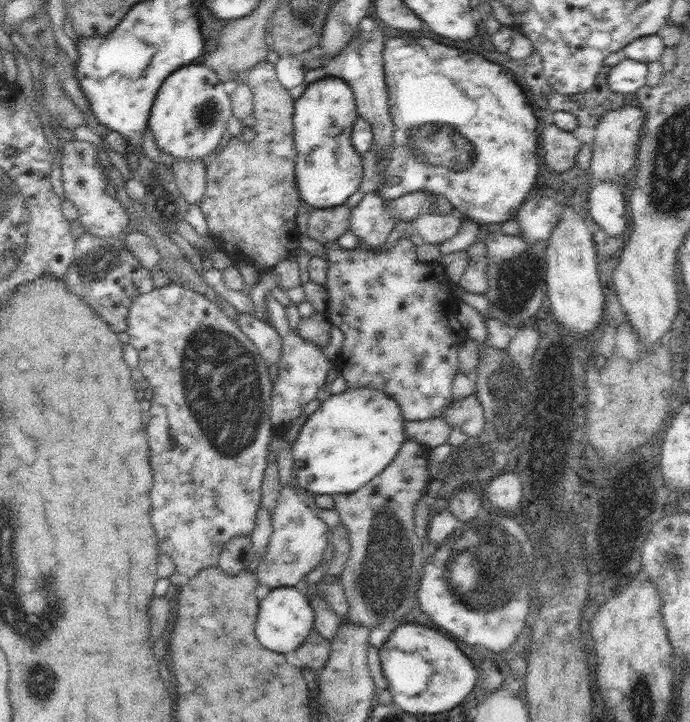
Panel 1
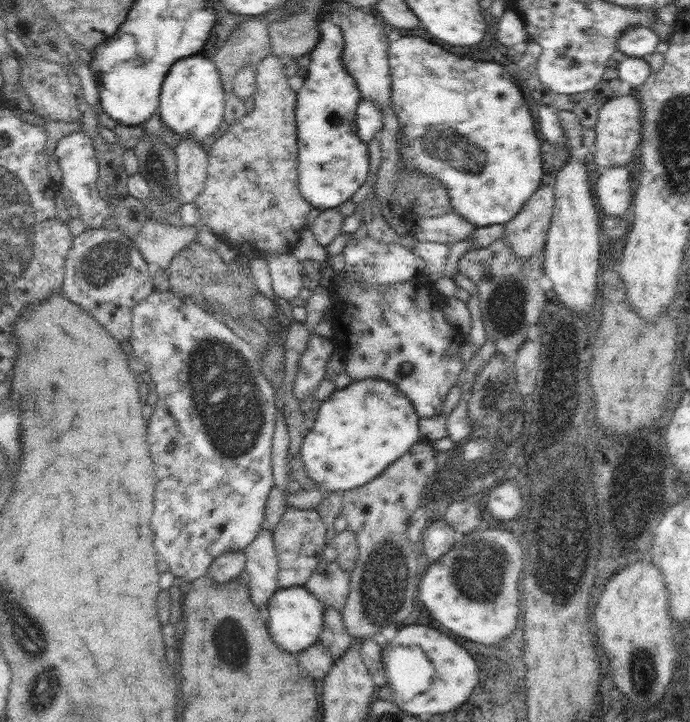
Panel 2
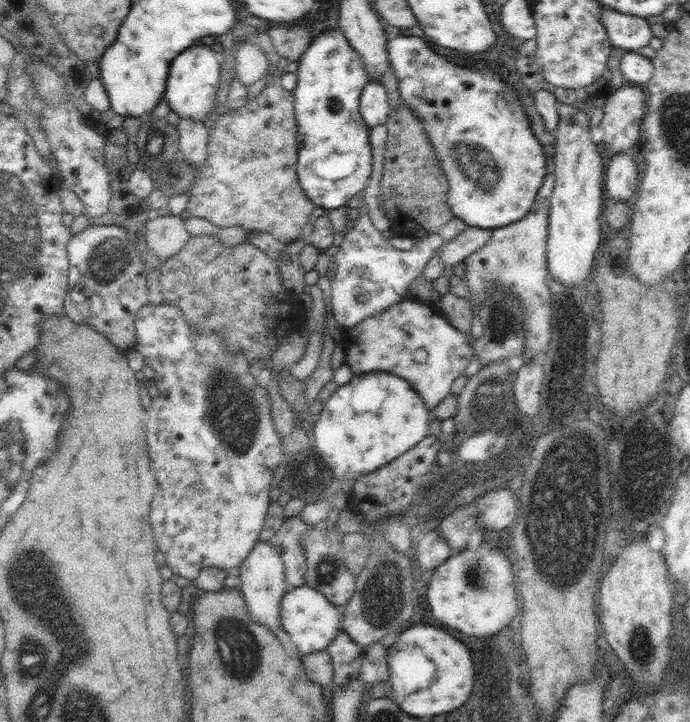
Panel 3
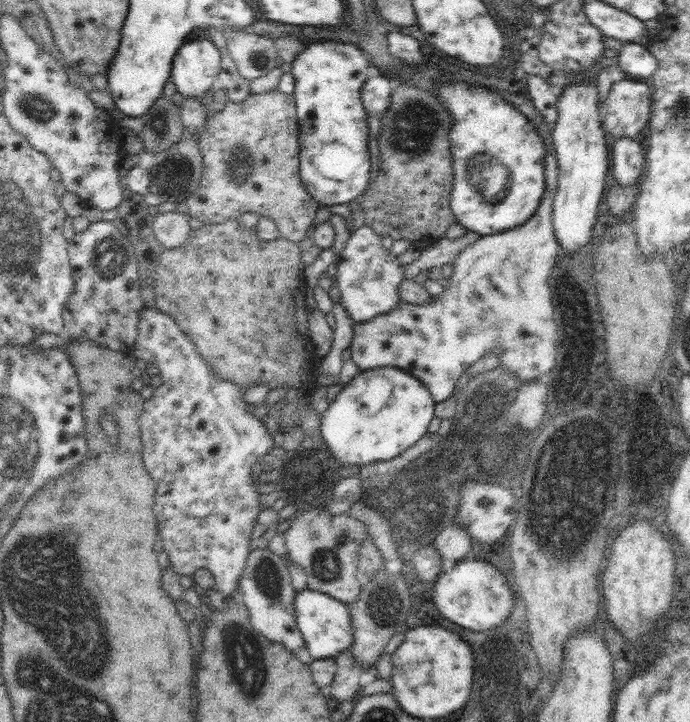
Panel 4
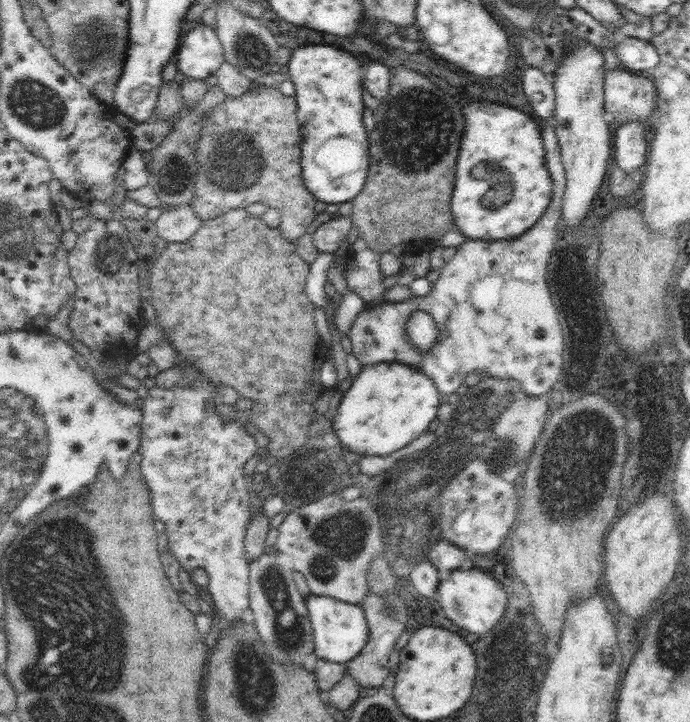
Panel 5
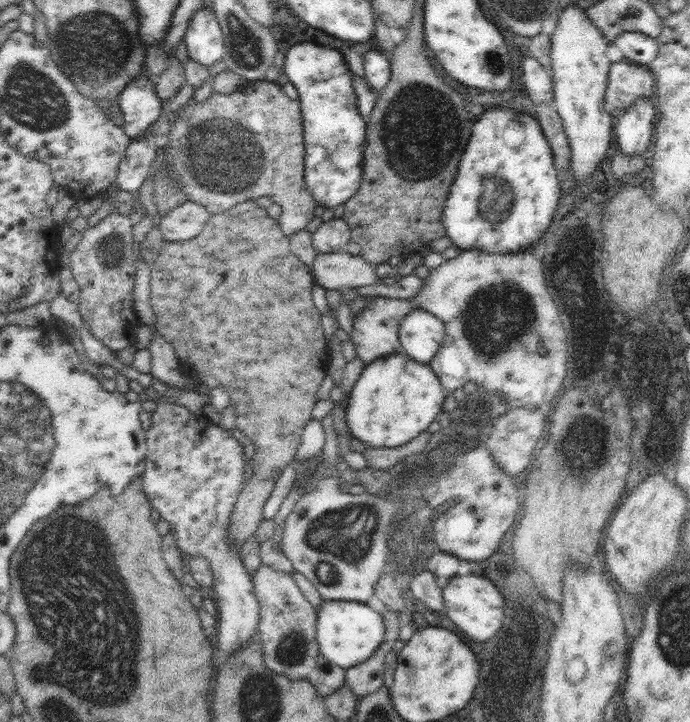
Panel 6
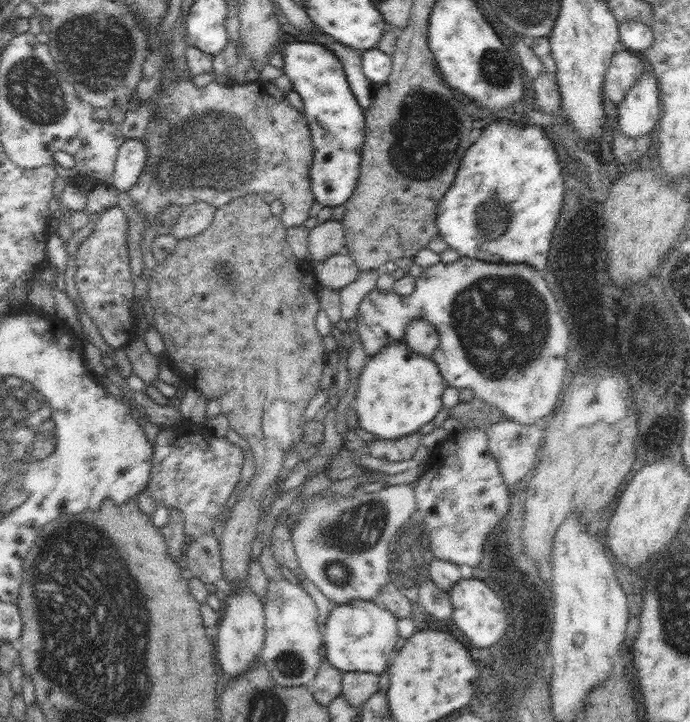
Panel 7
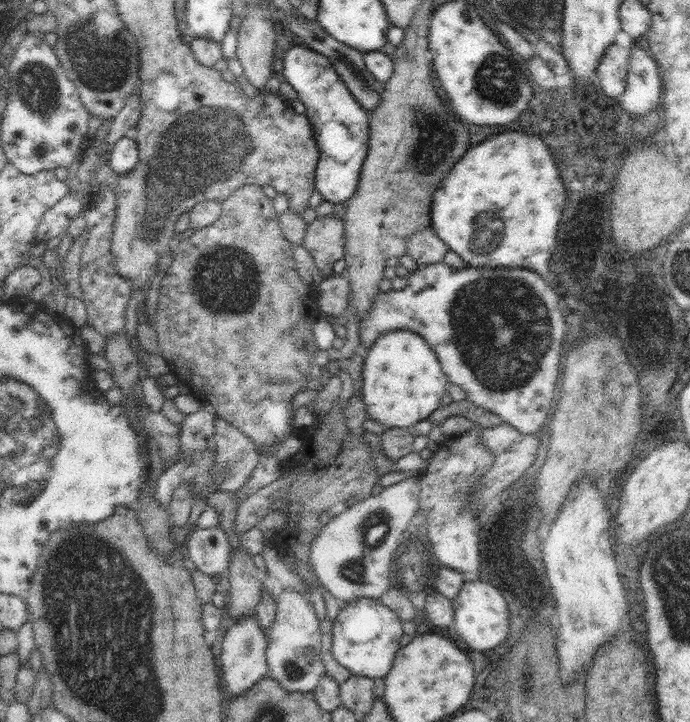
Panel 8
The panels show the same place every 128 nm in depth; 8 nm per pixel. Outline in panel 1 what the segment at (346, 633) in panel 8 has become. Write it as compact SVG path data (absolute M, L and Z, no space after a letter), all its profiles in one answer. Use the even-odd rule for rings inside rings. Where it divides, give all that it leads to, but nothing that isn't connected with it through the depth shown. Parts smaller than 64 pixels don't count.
M282 586L270 590L269 594L259 602L256 634L262 646L286 654L296 651L308 638L314 626L314 609L308 597L296 587Z

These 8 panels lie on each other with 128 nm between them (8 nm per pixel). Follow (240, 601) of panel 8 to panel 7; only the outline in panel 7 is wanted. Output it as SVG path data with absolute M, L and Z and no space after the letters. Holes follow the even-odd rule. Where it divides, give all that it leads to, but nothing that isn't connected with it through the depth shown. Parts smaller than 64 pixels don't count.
M250 193L219 207L214 220L212 220L212 224L204 232L187 239L178 240L176 246L174 246L174 250L168 252L165 258L165 261L162 260L162 262L156 264L148 280L149 301L154 309L155 326L165 346L164 355L168 356L170 362L174 362L174 366L180 366L180 370L184 374L188 374L188 378L184 378L184 382L188 382L188 386L199 389L208 398L208 401L218 400L220 402L221 413L228 418L229 428L235 430L243 437L253 452L255 461L254 476L248 486L244 488L244 492L239 496L238 502L232 508L227 524L222 528L219 535L221 538L220 552L222 555L224 579L229 582L231 588L240 588L240 586L247 584L246 579L248 579L250 571L248 564L250 564L251 560L252 543L257 537L256 528L262 522L260 515L264 493L268 491L270 484L276 482L276 479L284 473L286 451L292 448L294 443L303 440L305 426L307 425L304 413L306 413L306 407L308 407L309 402L320 388L322 369L327 359L323 348L323 338L317 330L314 327L308 328L307 326L302 326L302 322L296 322L296 318L294 318L294 314L302 314L302 310L306 310L306 304L301 302L298 296L306 293L306 285L310 280L309 267L292 252L286 238L286 228L284 228L281 217L272 214L270 205L264 201L261 193ZM232 374L276 374L276 376L232 376Z

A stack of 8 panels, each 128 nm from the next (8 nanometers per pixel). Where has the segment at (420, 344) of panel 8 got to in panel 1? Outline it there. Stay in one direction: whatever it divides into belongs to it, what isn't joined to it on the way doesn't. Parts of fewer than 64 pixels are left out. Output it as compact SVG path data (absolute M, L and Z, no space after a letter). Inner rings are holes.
M358 387L331 395L302 424L291 447L296 485L316 495L358 490L396 458L406 440L404 422L398 401L378 388Z

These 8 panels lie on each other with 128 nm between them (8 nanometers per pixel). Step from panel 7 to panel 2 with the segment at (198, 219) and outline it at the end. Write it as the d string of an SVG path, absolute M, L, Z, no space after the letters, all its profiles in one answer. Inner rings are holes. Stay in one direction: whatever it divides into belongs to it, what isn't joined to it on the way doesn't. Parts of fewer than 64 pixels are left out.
M148 218L142 224L140 232L134 236L134 244L147 264L156 263L163 269L169 267L172 258L179 250L196 239L196 228L190 224L176 226L162 224L161 220Z

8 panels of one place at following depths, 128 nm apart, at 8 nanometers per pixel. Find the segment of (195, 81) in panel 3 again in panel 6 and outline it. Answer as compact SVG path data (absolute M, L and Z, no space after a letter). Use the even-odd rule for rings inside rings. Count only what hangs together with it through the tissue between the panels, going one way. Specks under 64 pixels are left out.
M213 7L194 11L183 40L190 60L206 67L222 61L224 36Z

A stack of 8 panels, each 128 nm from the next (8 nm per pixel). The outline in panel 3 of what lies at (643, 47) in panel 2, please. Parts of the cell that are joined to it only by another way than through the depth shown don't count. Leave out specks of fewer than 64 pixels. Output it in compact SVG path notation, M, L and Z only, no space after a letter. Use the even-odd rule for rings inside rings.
M602 6L601 24L607 31L616 52L628 52L647 46L652 38L651 24L647 19L624 14L616 9Z

